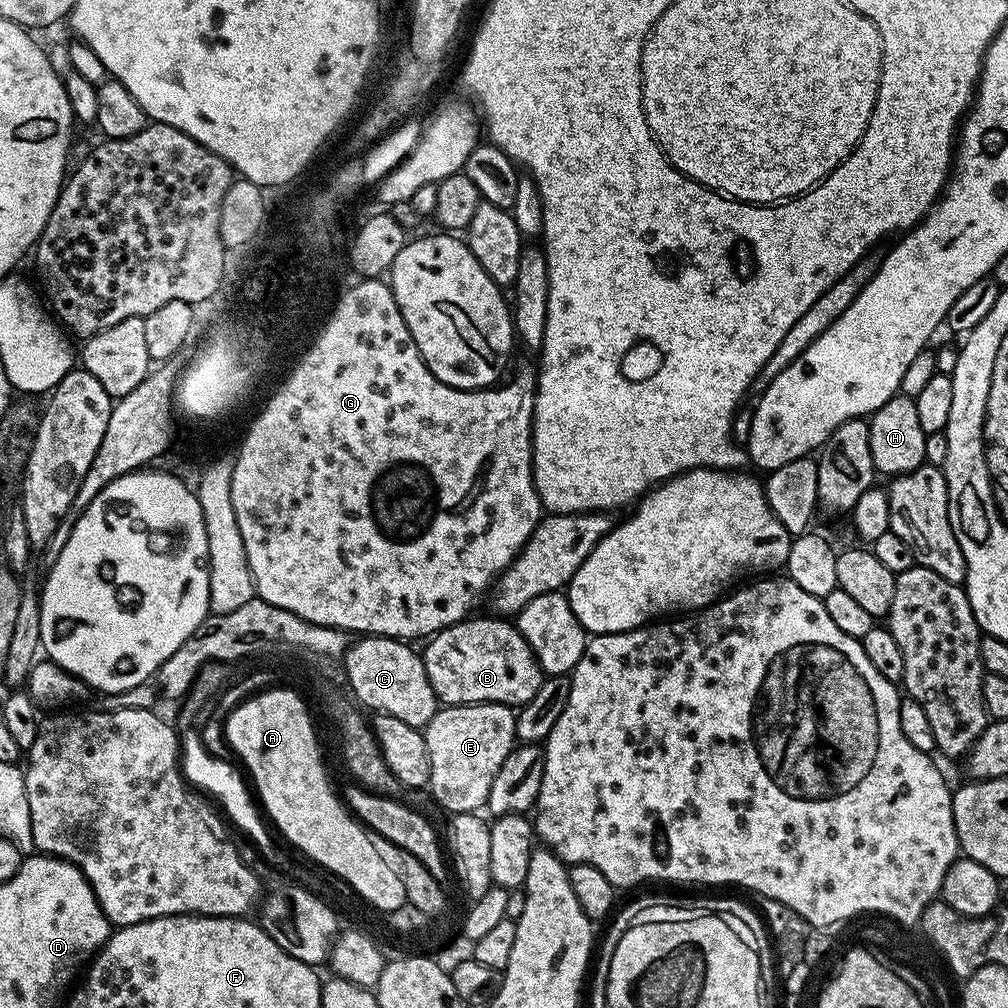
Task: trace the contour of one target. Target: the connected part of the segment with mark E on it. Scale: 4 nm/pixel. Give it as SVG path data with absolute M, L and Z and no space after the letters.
M454 704L441 707L434 714L434 718L430 718L428 725L422 729L425 738L425 748L428 751L429 758L429 780L427 782L427 787L430 789L430 794L441 809L445 808L448 814L455 814L457 812L479 813L481 809L487 805L490 786L494 786L494 778L498 774L498 770L502 770L502 762L506 762L506 758L512 753L512 749L517 743L516 718L517 713L506 704Z

